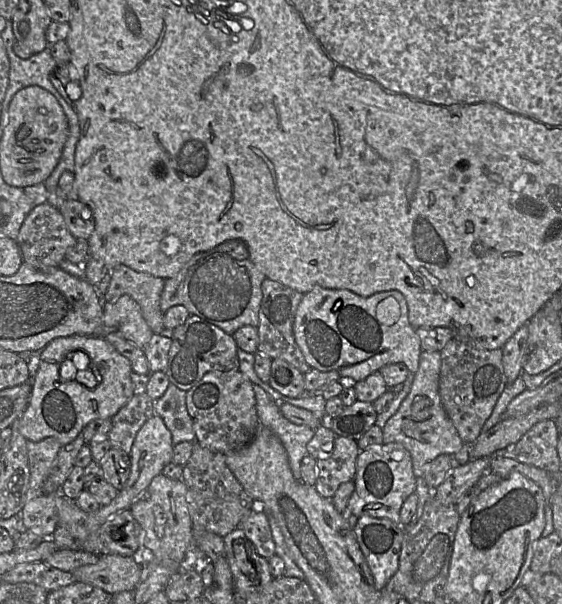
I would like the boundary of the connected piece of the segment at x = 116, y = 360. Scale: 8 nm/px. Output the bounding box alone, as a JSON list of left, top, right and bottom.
[19,335,134,446]

